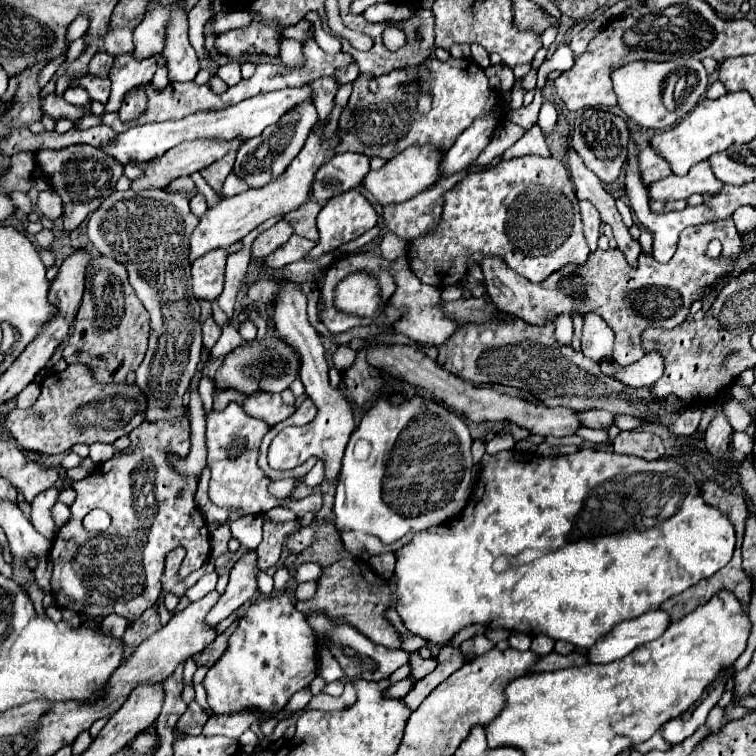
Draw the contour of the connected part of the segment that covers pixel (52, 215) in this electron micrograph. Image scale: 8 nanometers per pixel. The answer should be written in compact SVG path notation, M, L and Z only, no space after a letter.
M45 190L39 194L37 198L37 208L39 212L49 218L49 220L57 220L61 214L63 214L63 208L61 208L61 198L53 192L53 190Z

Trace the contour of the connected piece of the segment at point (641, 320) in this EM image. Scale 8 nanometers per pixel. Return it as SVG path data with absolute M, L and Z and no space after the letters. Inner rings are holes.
M731 218L685 228L679 236L675 256L661 264L651 254L641 252L637 266L633 268L619 248L601 250L589 254L583 266L567 264L561 270L553 272L547 280L539 284L527 282L523 276L515 274L503 258L485 256L481 260L481 270L487 282L487 292L491 294L497 308L511 312L513 316L529 324L547 324L561 314L585 316L589 312L599 314L615 330L615 356L613 360L621 366L629 366L643 358L645 350L641 346L641 334L645 328L675 328L685 322L689 306L695 300L701 300L713 282L727 276L727 270L733 270L735 260L747 254L745 238L737 232ZM711 240L719 240L723 250L717 258L707 256L707 246ZM573 266L573 268L569 268Z

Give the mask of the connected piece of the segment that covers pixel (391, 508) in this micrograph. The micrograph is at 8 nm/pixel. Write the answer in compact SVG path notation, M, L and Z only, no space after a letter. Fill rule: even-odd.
M379 398L363 416L359 428L351 434L335 490L333 514L345 552L355 558L361 558L363 554L375 556L395 552L409 543L415 532L443 524L449 518L457 516L465 508L469 498L471 468L473 460L469 428L457 414L449 412L441 404L423 404L421 398L407 400L401 406L393 406L387 402L387 398ZM357 440L365 440L371 445L369 458L355 458Z

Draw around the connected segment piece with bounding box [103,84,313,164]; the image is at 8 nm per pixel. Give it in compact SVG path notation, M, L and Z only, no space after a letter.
M309 84L299 86L299 88L283 88L283 90L259 94L259 96L253 96L251 100L243 100L243 102L239 102L231 108L219 110L219 112L203 112L203 114L197 112L193 116L187 116L187 118L175 120L175 122L155 122L155 124L133 126L127 132L117 134L113 144L103 146L103 150L109 156L115 156L121 164L127 164L131 160L159 158L159 156L163 156L163 152L167 152L175 144L185 142L185 140L195 140L195 138L235 138L235 136L241 136L241 138L249 140L253 136L259 136L267 126L277 124L283 114L287 114L289 110L293 110L295 106L299 106L303 102L313 102L313 90Z

